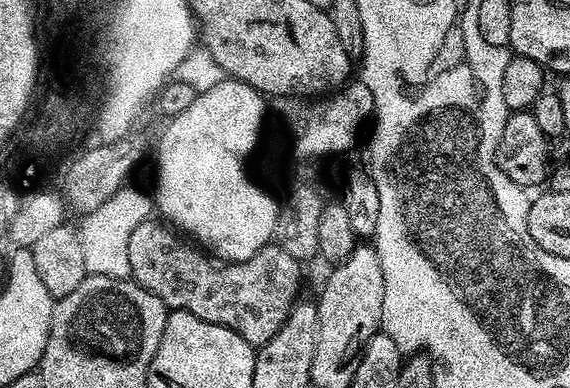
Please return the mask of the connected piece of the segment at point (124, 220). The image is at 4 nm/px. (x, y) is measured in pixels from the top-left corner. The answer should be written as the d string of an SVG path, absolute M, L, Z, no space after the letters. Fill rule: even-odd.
M130 188L119 189L99 209L81 218L80 232L84 243L84 267L87 274L99 273L109 277L130 277L128 239L132 231L136 231L139 223L147 220L152 213L152 205L148 197L148 202L146 202L146 197L140 190Z

